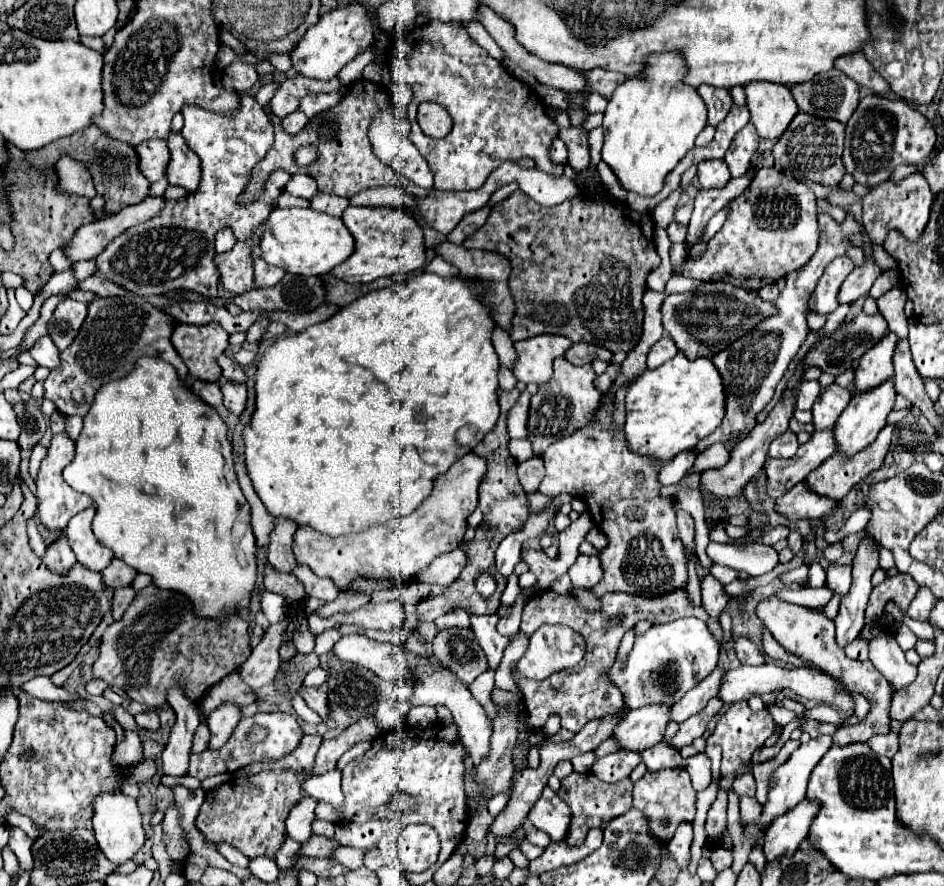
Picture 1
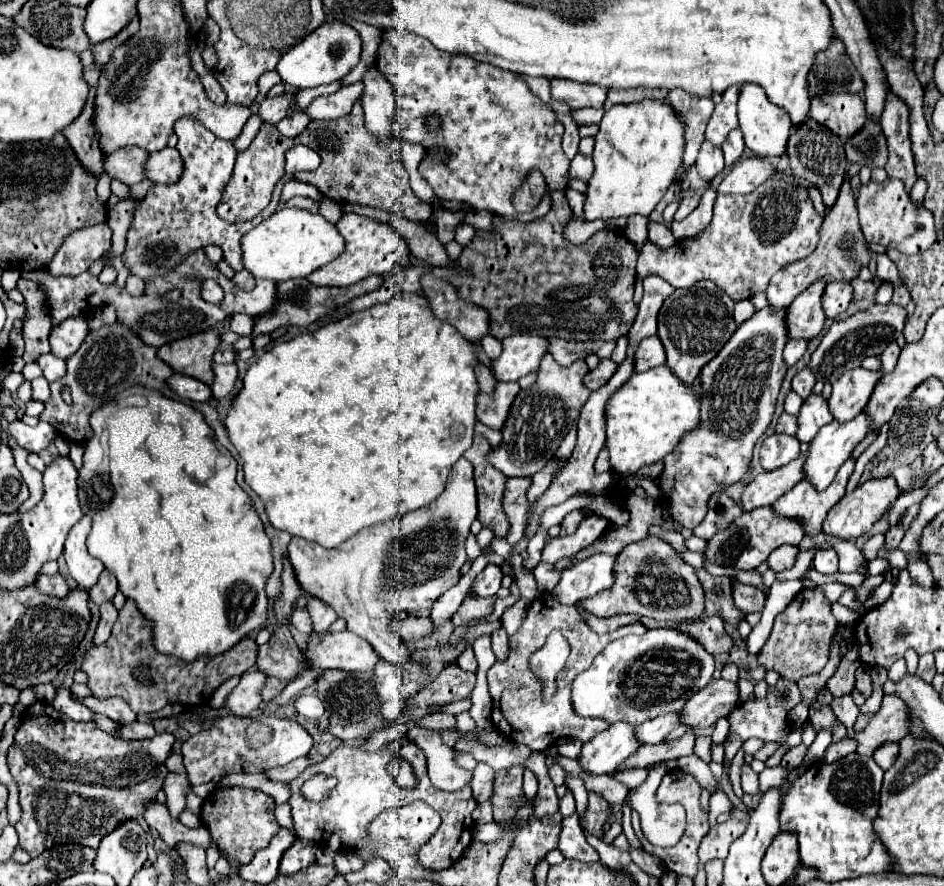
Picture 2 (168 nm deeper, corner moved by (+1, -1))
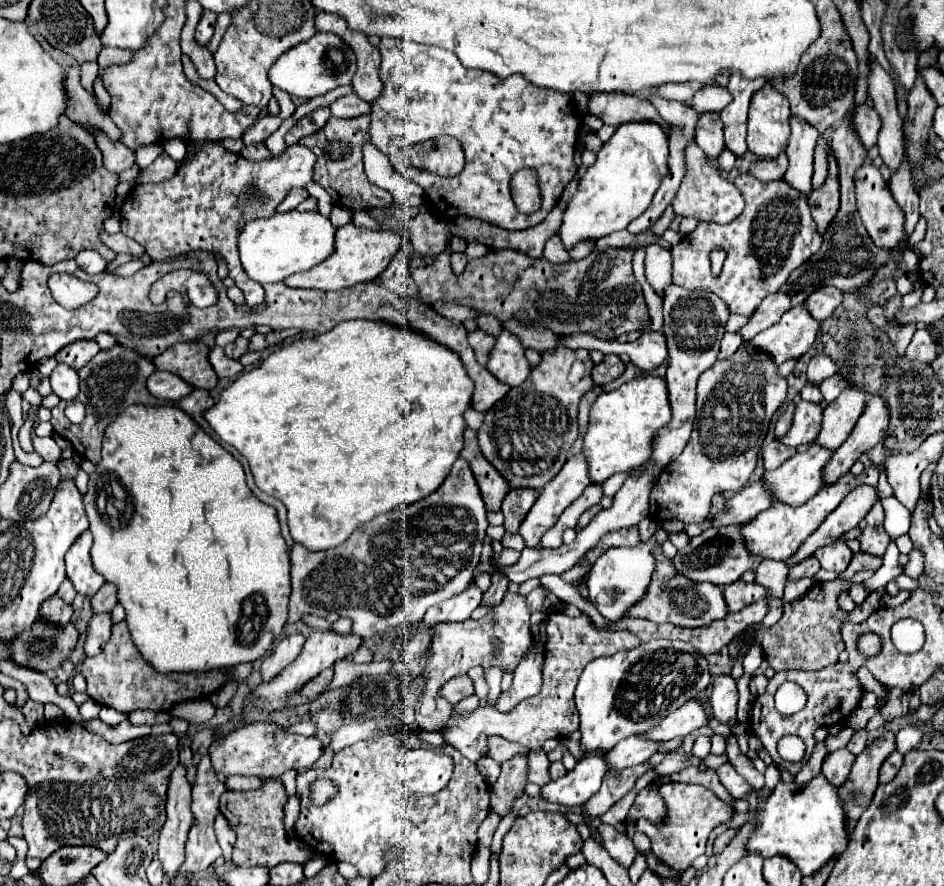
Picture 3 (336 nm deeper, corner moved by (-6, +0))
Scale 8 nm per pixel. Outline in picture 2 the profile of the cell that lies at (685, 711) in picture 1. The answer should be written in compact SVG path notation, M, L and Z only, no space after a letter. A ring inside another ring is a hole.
M666 713L666 715L660 715L656 719L650 719L650 721L644 721L640 727L634 727L636 731L636 739L640 745L644 743L660 743L666 739L666 735L678 727L680 721L678 721L678 713Z

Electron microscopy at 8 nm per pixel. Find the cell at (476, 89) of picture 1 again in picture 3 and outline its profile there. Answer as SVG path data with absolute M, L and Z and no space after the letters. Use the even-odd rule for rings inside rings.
M385 36L381 38L377 48L381 52L379 76L385 88L383 94L375 100L375 106L371 106L371 144L377 146L383 154L387 154L393 168L409 180L415 180L427 192L427 196L435 200L435 204L447 218L473 216L495 226L501 226L505 230L525 230L543 222L545 216L557 204L563 188L573 180L577 172L575 142L579 118L573 114L571 98L567 94L559 94L557 90L531 86L531 82L527 82L521 74L513 74L511 78L501 80L495 78L495 74L487 74L487 70L465 68L459 62L459 58L455 58L455 54L451 54L449 50L441 50L437 46L423 46L417 42ZM443 134L455 136L465 150L465 168L459 176L443 178L417 168L403 170L401 150L405 148L405 144L431 140ZM524 167L535 168L539 174L543 204L541 210L535 214L517 212L511 197L512 176Z

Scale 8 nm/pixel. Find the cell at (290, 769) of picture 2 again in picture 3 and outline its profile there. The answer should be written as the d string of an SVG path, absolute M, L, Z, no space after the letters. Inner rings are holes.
M229 776L225 784L229 790L259 790L265 780L259 776Z

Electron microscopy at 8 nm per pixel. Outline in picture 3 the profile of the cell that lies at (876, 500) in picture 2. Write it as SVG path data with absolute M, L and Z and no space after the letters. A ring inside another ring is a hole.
M875 486L853 488L843 498L843 502L827 516L827 520L811 534L811 538L807 538L807 542L799 548L799 554L795 554L793 558L787 560L787 564L793 566L793 564L801 562L803 558L811 556L817 548L833 544L841 534L855 528L867 516L867 512L873 508L875 502L879 502Z

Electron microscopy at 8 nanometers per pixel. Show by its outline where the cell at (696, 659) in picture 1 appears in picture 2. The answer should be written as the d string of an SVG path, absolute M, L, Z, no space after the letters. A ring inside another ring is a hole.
M650 629L644 635L626 635L608 643L594 663L574 679L572 705L580 717L604 719L610 725L618 721L640 725L664 713L678 713L696 691L710 683L712 673L714 657L692 637L674 629ZM680 665L692 669L680 673L684 671L678 669Z

